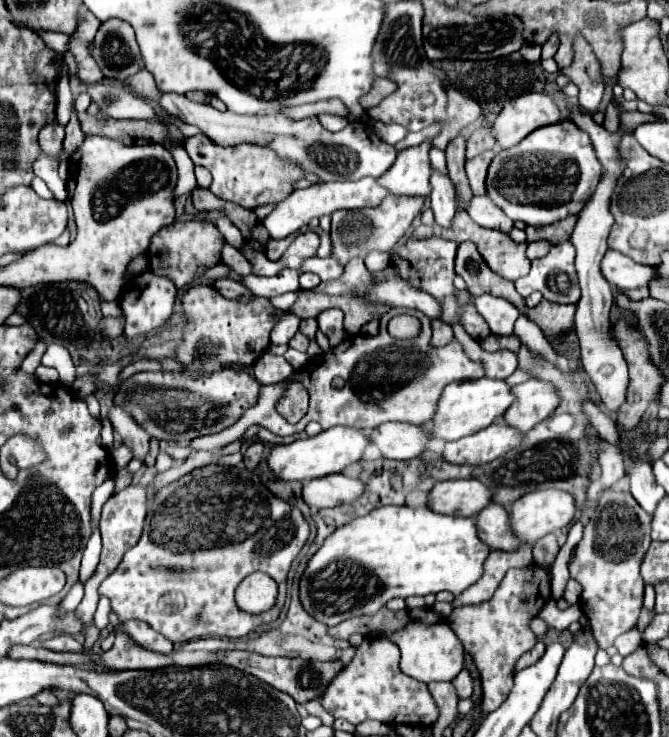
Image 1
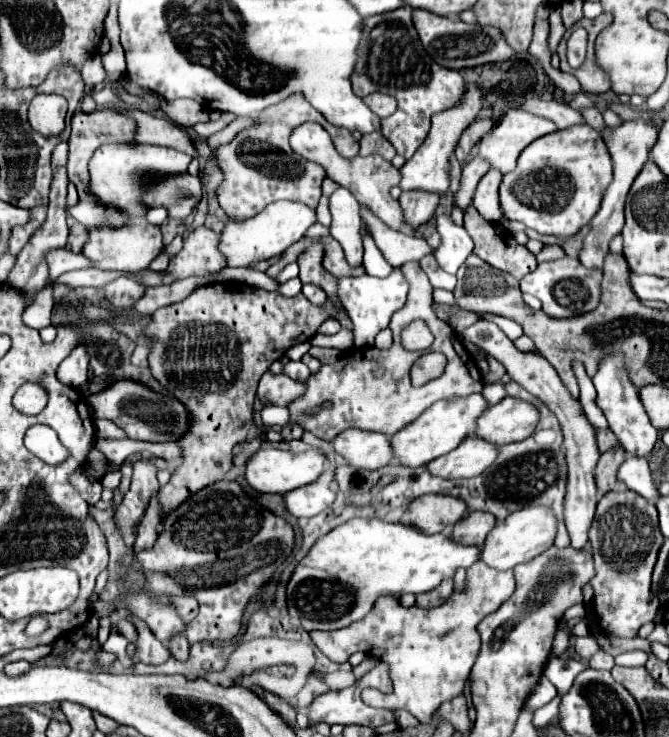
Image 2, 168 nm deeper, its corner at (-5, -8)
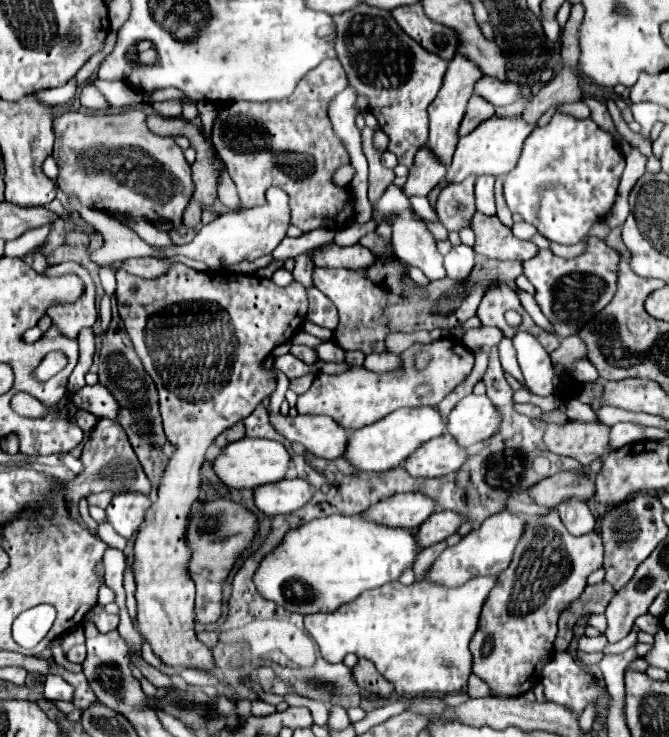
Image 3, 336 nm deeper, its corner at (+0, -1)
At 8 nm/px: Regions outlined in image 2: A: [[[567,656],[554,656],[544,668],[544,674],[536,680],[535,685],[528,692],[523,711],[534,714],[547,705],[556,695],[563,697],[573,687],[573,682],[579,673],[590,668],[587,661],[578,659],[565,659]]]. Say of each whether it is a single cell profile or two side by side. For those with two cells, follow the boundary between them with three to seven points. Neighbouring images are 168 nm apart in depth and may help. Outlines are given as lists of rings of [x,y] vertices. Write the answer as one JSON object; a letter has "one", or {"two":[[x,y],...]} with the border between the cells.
{"A":{"two":[[544,673],[556,688],[557,694]]}}

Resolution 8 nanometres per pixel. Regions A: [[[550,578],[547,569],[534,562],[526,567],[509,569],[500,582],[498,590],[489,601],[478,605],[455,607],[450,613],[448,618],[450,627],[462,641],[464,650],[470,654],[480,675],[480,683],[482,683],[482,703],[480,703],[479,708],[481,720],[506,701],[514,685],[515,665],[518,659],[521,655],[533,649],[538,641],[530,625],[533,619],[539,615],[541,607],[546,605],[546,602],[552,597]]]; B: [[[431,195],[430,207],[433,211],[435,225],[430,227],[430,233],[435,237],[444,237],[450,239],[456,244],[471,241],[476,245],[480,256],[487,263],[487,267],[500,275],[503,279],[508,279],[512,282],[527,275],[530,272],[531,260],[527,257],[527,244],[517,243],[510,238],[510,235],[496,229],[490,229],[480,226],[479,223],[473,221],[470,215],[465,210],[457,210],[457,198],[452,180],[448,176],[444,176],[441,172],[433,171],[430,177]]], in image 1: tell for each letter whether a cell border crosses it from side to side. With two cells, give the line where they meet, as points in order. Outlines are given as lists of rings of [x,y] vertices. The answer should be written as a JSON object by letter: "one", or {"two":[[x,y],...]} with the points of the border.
{"A":"one","B":{"two":[[457,210],[448,227],[435,224]]}}

